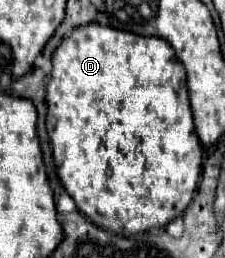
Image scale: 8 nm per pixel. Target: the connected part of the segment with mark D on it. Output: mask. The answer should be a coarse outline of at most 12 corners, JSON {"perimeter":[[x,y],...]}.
{"perimeter":[[76,28],[46,130],[66,192],[132,236],[190,204],[202,146],[172,46]]}

